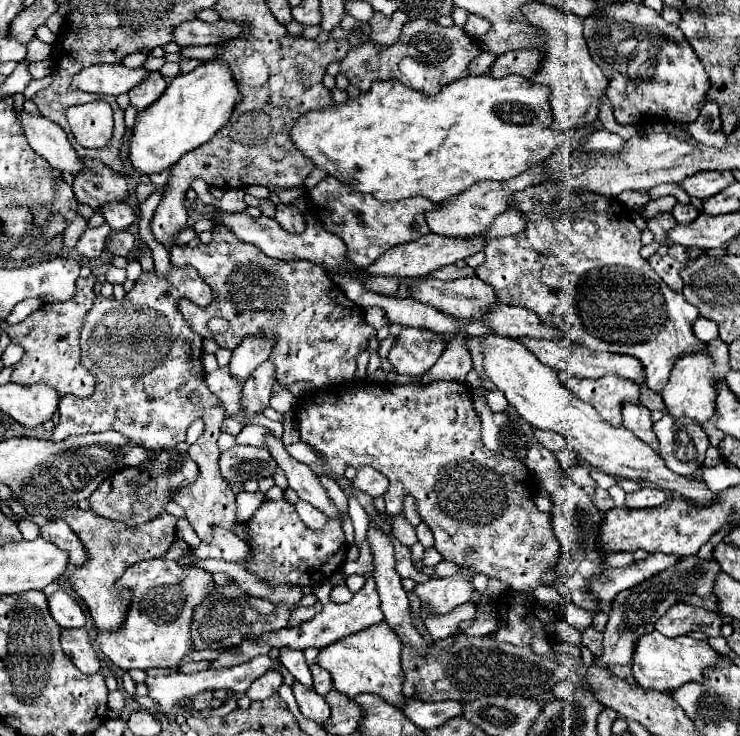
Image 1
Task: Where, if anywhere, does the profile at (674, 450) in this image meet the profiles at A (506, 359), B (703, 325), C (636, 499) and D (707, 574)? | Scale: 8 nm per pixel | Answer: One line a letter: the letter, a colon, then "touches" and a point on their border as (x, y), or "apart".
A: touches (671, 470)
B: apart
C: apart
D: apart

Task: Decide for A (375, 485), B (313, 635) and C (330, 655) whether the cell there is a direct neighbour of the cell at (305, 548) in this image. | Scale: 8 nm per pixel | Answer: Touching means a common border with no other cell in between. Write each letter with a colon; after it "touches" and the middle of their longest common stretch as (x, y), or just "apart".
A: apart
B: touches (321, 582)
C: apart

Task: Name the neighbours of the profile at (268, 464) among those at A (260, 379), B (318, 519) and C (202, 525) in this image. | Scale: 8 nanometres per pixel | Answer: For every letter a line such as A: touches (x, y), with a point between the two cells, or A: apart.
A: apart
B: apart
C: touches (222, 473)

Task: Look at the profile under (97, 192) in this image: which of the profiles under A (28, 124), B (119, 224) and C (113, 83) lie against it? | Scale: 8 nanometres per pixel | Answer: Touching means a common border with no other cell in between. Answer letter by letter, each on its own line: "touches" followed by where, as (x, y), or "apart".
A: touches (86, 166)
B: touches (115, 201)
C: apart

